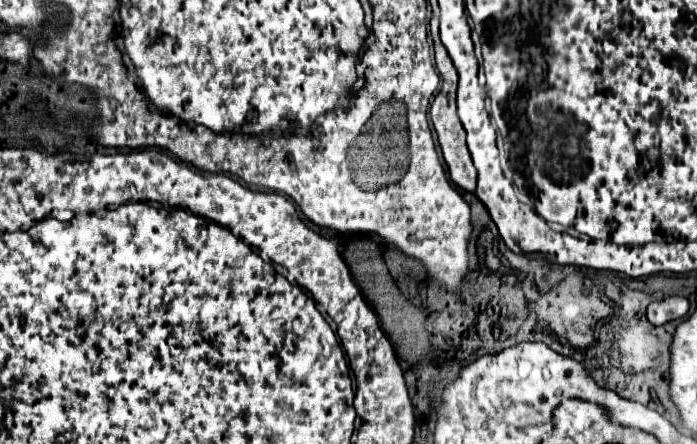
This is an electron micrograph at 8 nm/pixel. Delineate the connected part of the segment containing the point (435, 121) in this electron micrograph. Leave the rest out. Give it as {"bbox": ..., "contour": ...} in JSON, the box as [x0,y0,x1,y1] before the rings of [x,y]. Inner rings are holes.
{"bbox":[430,34,476,192],"contour":[[[434,34],[434,50],[436,50],[436,66],[440,70],[440,76],[442,76],[442,90],[438,92],[438,96],[434,98],[432,102],[432,108],[430,108],[430,120],[432,125],[438,134],[438,142],[440,142],[440,148],[442,148],[442,156],[448,164],[448,174],[450,174],[450,180],[454,184],[458,184],[460,188],[468,190],[468,192],[474,192],[476,190],[476,168],[472,164],[472,158],[470,158],[470,152],[466,148],[466,130],[462,128],[462,122],[458,120],[457,106],[456,106],[456,93],[458,88],[458,72],[446,52],[446,48],[442,46],[440,38]]]}

